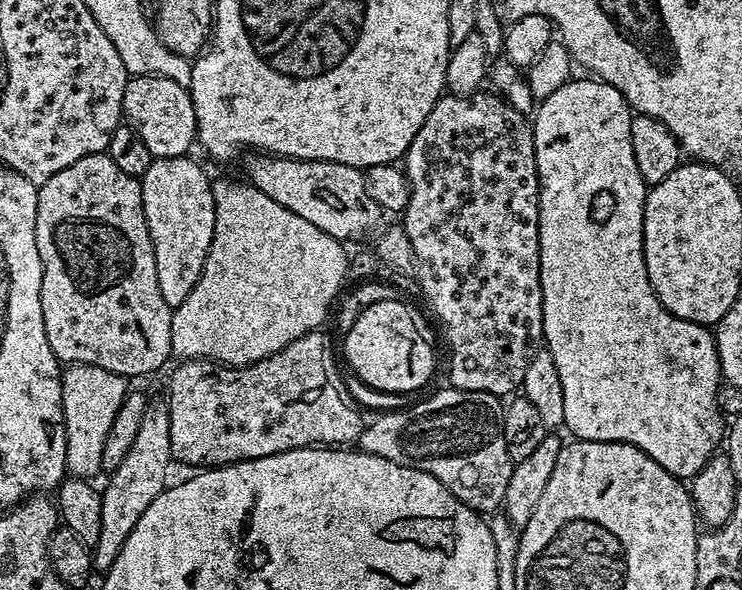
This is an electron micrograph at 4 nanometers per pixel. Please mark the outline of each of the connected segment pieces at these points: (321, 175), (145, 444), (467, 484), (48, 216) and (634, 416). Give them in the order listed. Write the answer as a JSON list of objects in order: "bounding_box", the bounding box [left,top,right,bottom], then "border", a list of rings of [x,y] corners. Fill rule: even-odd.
[{"bounding_box":[248,154,382,242],"border":[[[271,154],[251,156],[254,157],[248,162],[248,178],[253,187],[262,190],[266,198],[274,198],[278,206],[294,210],[298,218],[306,218],[306,222],[318,226],[318,230],[336,240],[349,242],[360,240],[363,236],[371,237],[381,227],[382,209],[368,193],[368,181],[361,169],[342,162],[295,160]]]},{"bounding_box":[91,399,172,573],"border":[[[153,399],[146,406],[146,414],[142,414],[134,446],[130,446],[126,458],[122,458],[122,466],[111,472],[107,477],[108,485],[102,488],[101,534],[96,546],[91,549],[92,567],[97,573],[107,572],[114,558],[118,558],[118,550],[122,550],[130,530],[138,526],[138,518],[142,518],[146,506],[150,506],[150,502],[154,502],[154,498],[158,498],[158,494],[164,491],[169,483],[168,464],[172,463],[168,406],[163,399]]]},{"bounding_box":[359,386,512,514],"border":[[[444,386],[441,392],[436,392],[417,404],[412,402],[399,410],[381,411],[376,417],[377,420],[373,424],[371,421],[360,435],[359,451],[386,458],[390,462],[398,462],[398,466],[422,470],[438,478],[438,482],[442,482],[442,486],[446,486],[446,490],[450,490],[454,498],[458,498],[475,512],[492,514],[503,505],[512,464],[506,450],[506,438],[502,434],[504,413],[501,397],[485,392],[463,392],[451,386]]]},{"bounding_box":[36,154,174,378],"border":[[[106,154],[83,156],[78,158],[78,162],[74,162],[74,166],[66,166],[66,170],[58,170],[54,178],[50,178],[38,188],[36,241],[38,254],[42,258],[42,322],[46,326],[46,338],[50,342],[50,350],[54,350],[61,365],[102,366],[102,370],[110,370],[119,376],[133,378],[132,376],[148,376],[170,360],[174,310],[168,305],[166,298],[162,298],[162,290],[158,287],[158,266],[154,266],[154,246],[150,242],[150,230],[146,226],[146,214],[142,206],[142,186],[137,177],[118,170],[118,166],[114,166],[114,162]]]},{"bounding_box":[531,78,726,482],"border":[[[587,78],[588,80],[576,79],[569,79],[568,83],[558,86],[558,90],[554,90],[554,94],[550,94],[550,98],[539,101],[538,107],[534,112],[534,119],[531,121],[532,133],[534,134],[534,154],[538,162],[538,178],[540,179],[540,277],[542,278],[542,310],[544,311],[544,344],[546,345],[546,351],[554,358],[554,366],[558,366],[558,378],[562,378],[562,399],[566,402],[566,418],[564,419],[563,427],[565,429],[569,428],[573,432],[571,435],[578,440],[601,440],[602,442],[632,444],[650,458],[654,458],[654,462],[658,462],[658,466],[662,466],[670,475],[676,477],[677,480],[688,482],[691,481],[694,474],[698,474],[698,470],[702,470],[702,466],[706,466],[706,462],[710,462],[712,456],[717,455],[719,448],[716,447],[719,444],[721,447],[722,441],[726,436],[726,420],[722,415],[717,396],[717,393],[722,388],[722,377],[720,374],[720,363],[718,362],[716,338],[711,327],[695,324],[694,322],[686,322],[682,318],[678,318],[666,311],[662,306],[662,302],[658,302],[658,298],[654,294],[654,286],[650,286],[650,278],[646,270],[646,258],[644,257],[644,200],[648,196],[648,188],[645,185],[642,174],[638,174],[638,162],[634,162],[634,146],[630,146],[630,122],[634,115],[633,109],[628,107],[626,98],[612,84],[606,84],[604,81],[595,78]]]}]

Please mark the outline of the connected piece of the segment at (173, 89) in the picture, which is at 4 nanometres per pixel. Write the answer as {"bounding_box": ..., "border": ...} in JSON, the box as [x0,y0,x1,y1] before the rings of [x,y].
{"bounding_box":[123,76,197,158],"border":[[[134,76],[129,79],[124,95],[123,119],[127,127],[135,130],[138,138],[146,142],[153,158],[185,155],[188,147],[197,143],[192,94],[165,76]]]}

